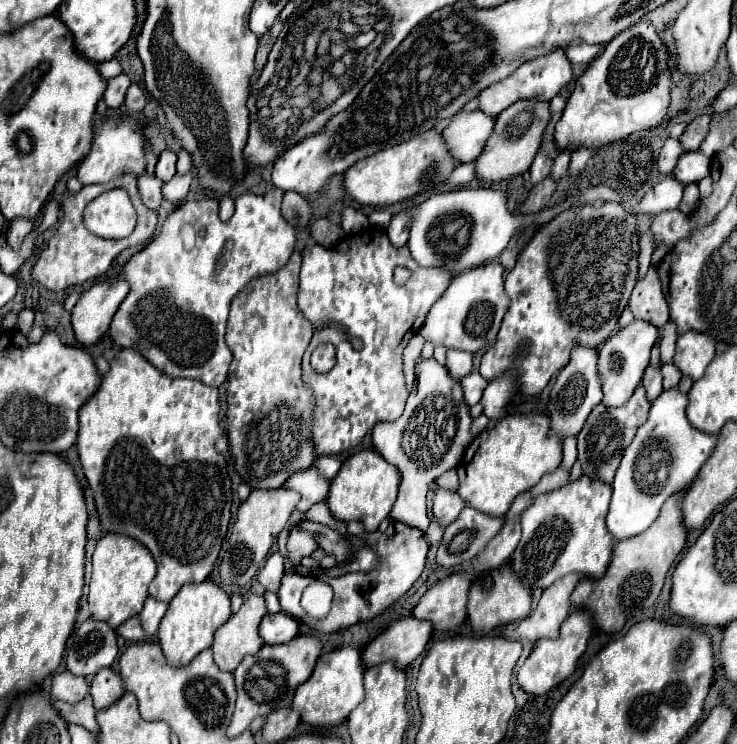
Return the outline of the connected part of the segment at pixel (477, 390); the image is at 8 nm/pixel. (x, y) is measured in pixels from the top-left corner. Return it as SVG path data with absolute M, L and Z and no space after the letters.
M473 370L469 376L461 378L459 382L461 382L461 386L463 386L463 398L465 398L465 402L467 402L469 406L477 404L477 402L481 400L481 396L483 396L483 390L485 390L485 386L487 386L487 380L485 380L477 370Z

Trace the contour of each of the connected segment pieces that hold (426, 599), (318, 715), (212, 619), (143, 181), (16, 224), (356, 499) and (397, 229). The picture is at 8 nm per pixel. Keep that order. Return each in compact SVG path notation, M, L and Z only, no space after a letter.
M451 574L423 594L413 610L413 616L419 620L429 620L439 632L457 628L467 616L465 604L469 586L471 582L463 574Z
M337 648L329 654L323 654L307 682L303 682L293 698L293 708L299 710L301 720L311 726L337 726L351 710L363 702L363 664L361 656L353 648Z
M211 580L201 584L185 584L169 602L169 608L159 624L159 644L171 666L187 666L201 650L213 644L213 636L231 616L229 596Z
M141 174L137 178L139 182L139 192L143 196L143 202L153 208L153 210L159 210L159 204L163 200L162 186L159 183L164 183L161 180L157 180L155 176L149 176L149 174Z
M15 218L11 220L9 232L7 232L7 242L17 250L21 246L21 242L31 234L33 230L33 222L25 220L25 218Z
M361 450L347 458L331 480L331 490L327 496L327 506L333 512L333 518L341 522L357 520L363 524L365 532L375 532L383 518L389 516L399 490L399 472L375 450Z
M401 210L391 218L391 224L389 224L387 232L389 232L389 238L393 240L395 246L403 246L407 242L409 226L411 226L411 222L409 222L409 212L407 210Z

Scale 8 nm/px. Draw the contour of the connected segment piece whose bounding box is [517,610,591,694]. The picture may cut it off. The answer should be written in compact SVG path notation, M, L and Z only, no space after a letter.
M577 610L577 612L569 614L567 620L561 624L559 638L555 638L555 640L543 638L535 644L535 650L531 652L531 656L525 660L525 664L517 672L519 686L529 694L547 694L549 690L553 690L559 682L563 682L565 678L569 678L575 672L577 660L585 652L589 636L591 636L591 616L589 616L589 612Z

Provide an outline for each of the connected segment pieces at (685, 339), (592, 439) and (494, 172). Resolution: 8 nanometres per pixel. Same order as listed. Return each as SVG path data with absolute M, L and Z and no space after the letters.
M685 332L677 340L673 364L683 376L699 380L715 356L715 340L703 332Z
M641 384L633 392L633 396L627 400L627 404L623 404L619 408L609 408L605 404L597 404L597 408L593 408L593 412L589 414L589 424L585 424L585 428L577 436L577 440L579 440L577 450L579 450L579 462L583 468L583 474L593 476L605 484L611 484L615 478L615 470L621 462L623 450L635 438L637 428L647 420L649 408L651 408L651 404L647 402L645 388Z
M521 100L521 102L515 102L509 108L505 108L495 118L493 134L489 136L483 152L475 160L477 178L487 180L487 182L495 182L495 180L507 180L507 178L519 176L525 170L529 170L529 166L531 166L539 146L541 146L541 138L543 138L543 132L545 132L549 118L551 118L549 104L541 102L541 100L525 100L525 102Z

